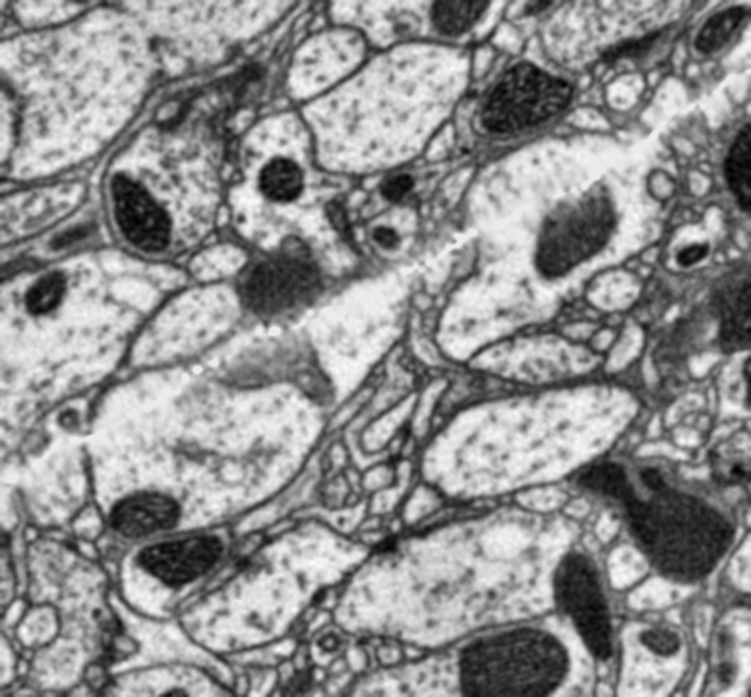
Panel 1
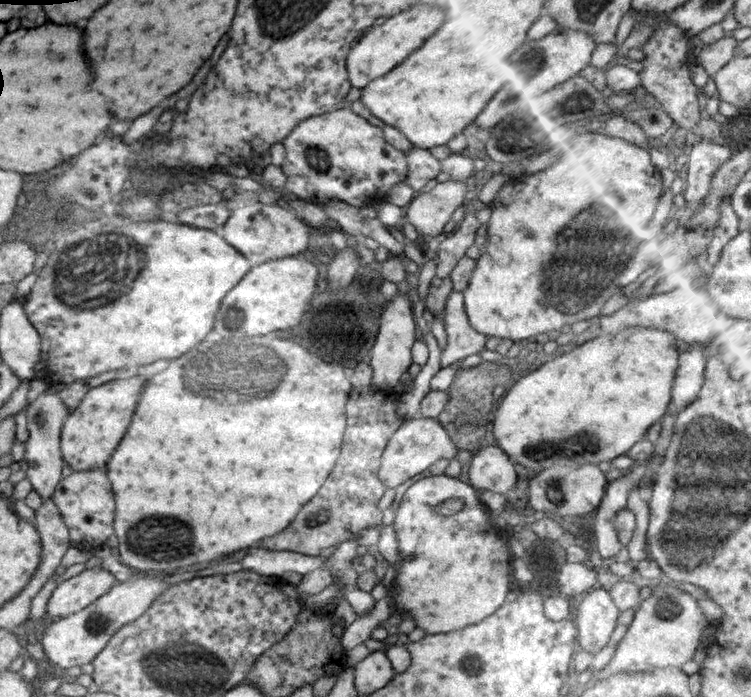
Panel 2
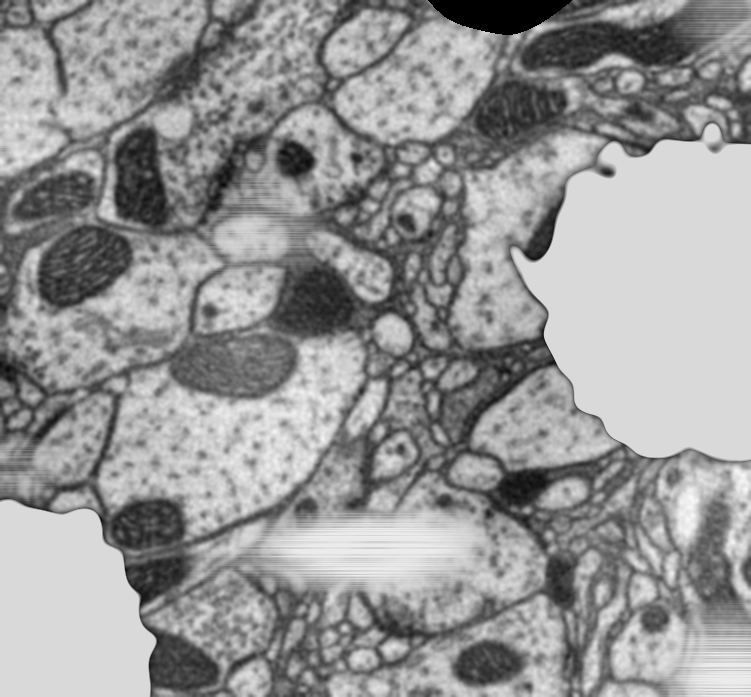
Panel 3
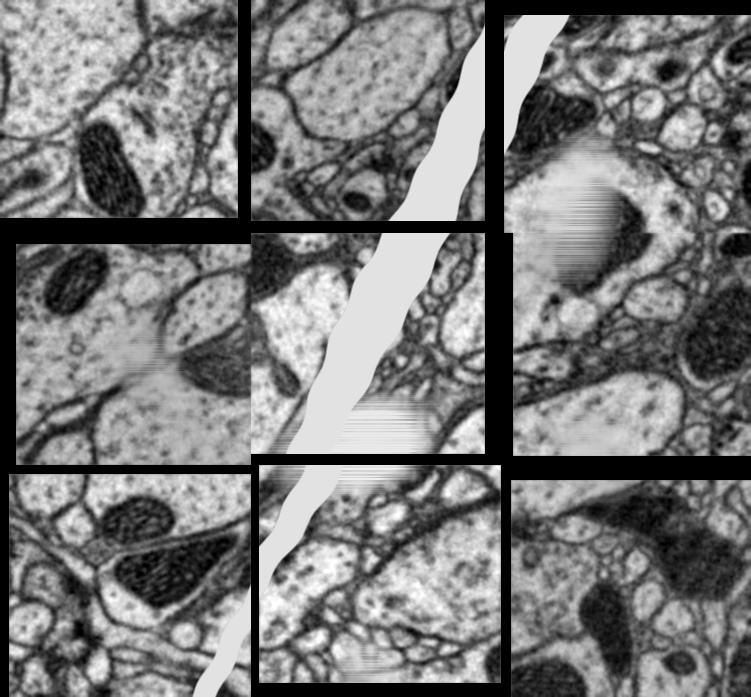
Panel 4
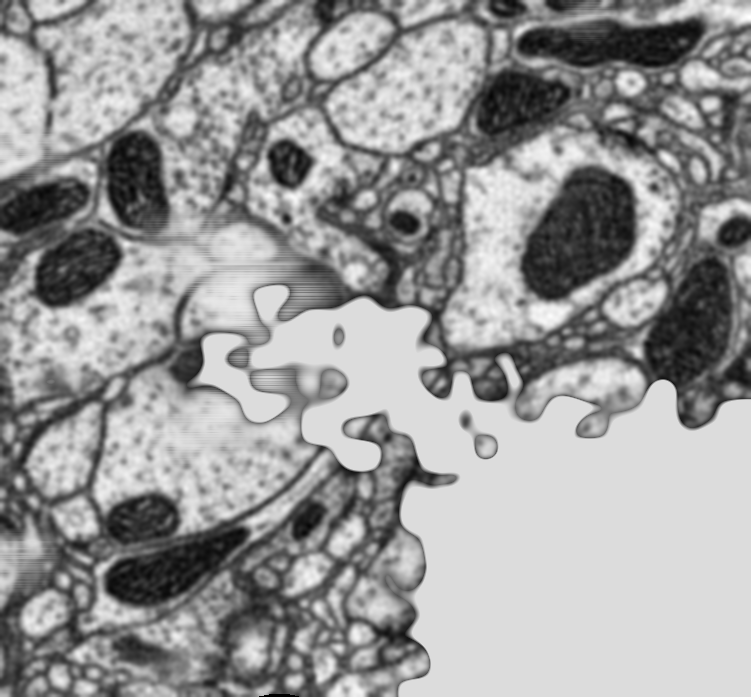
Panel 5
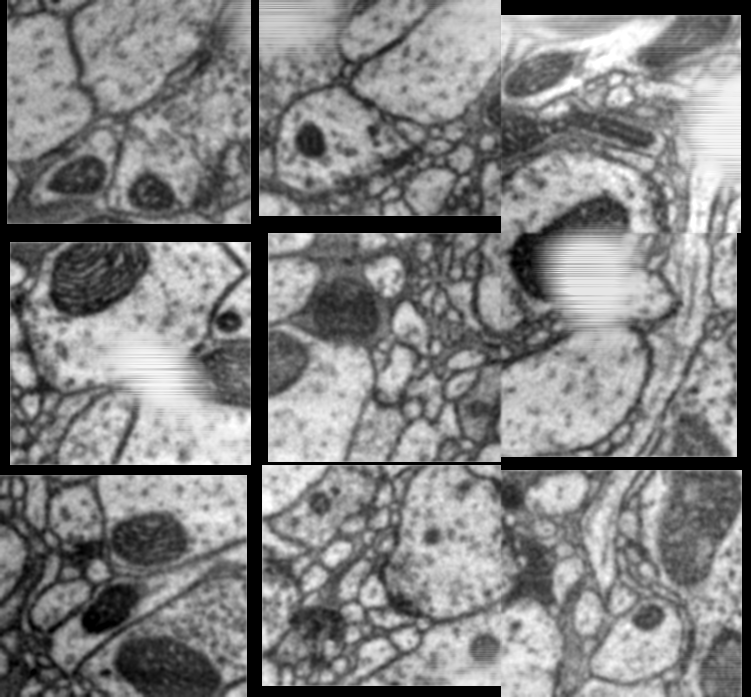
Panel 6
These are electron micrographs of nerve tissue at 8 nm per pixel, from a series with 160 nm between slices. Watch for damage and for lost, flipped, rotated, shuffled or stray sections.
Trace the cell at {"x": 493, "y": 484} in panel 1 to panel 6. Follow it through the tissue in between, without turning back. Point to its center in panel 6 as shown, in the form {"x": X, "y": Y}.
{"x": 568, "y": 395}

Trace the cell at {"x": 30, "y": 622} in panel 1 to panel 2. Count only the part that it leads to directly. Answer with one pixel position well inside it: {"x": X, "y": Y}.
{"x": 71, "y": 595}

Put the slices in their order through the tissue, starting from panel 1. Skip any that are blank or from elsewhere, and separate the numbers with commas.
1, 4, 5, 3, 6, 2

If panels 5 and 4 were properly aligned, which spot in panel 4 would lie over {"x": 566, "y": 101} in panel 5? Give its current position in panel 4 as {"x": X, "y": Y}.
{"x": 585, "y": 124}

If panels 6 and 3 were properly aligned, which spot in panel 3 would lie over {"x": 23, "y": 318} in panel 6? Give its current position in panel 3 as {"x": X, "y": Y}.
{"x": 14, "y": 309}

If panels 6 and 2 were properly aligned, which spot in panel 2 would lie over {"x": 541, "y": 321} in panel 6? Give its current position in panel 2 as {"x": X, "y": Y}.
{"x": 560, "y": 336}

